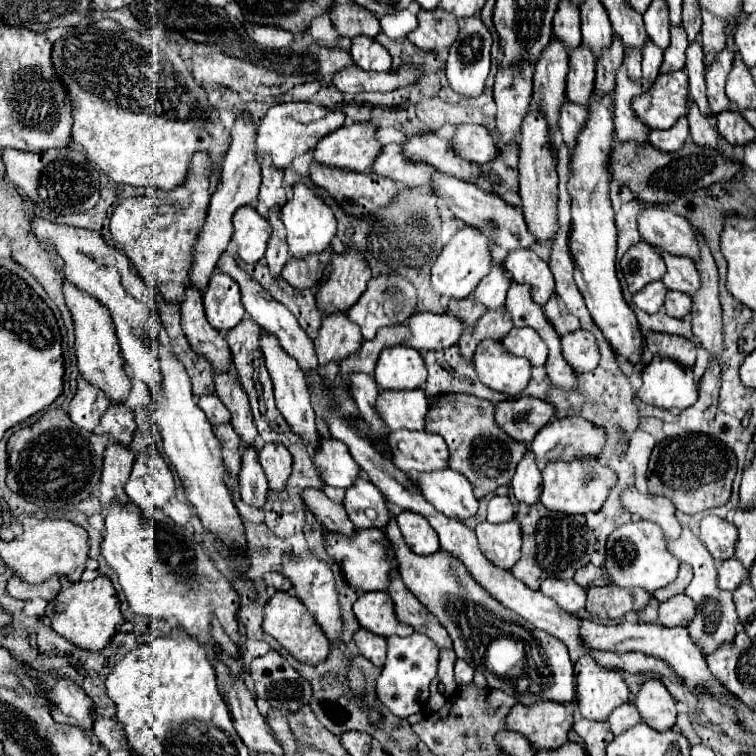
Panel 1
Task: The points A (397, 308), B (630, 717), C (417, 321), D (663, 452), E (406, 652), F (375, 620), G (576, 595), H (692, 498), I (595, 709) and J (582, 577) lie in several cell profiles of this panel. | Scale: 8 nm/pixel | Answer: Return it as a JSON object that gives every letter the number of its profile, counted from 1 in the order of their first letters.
{"A":1,"B":2,"C":3,"D":4,"E":5,"F":6,"G":7,"H":4,"I":8,"J":9}

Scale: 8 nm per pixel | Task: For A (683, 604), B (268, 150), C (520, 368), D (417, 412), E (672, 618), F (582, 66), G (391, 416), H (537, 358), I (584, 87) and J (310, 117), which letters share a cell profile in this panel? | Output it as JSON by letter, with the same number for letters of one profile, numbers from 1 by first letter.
{"A":1,"B":2,"C":3,"D":4,"E":1,"F":5,"G":4,"H":6,"I":5,"J":2}

